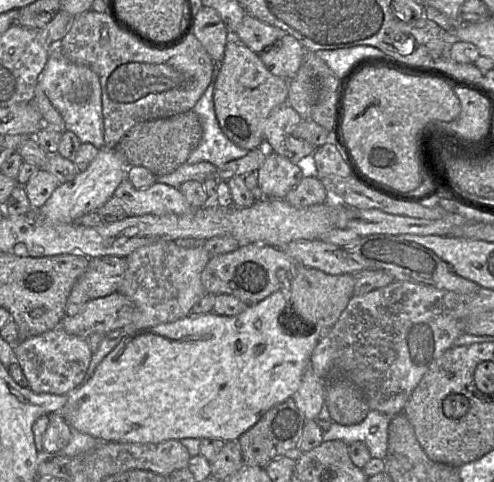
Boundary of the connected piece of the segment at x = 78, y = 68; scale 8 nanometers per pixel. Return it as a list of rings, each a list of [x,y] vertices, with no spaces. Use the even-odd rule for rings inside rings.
[[[56,45],[49,51],[45,67],[39,75],[38,85],[61,114],[66,130],[75,133],[81,143],[91,143],[100,150],[105,147],[101,85],[97,73],[85,65],[68,60]],[[83,83],[90,84],[91,94],[85,102],[76,102],[76,85]]]

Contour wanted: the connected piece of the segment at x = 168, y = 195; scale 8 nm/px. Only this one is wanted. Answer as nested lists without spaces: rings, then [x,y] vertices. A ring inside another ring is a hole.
[[[125,178],[116,188],[113,197],[123,203],[128,216],[185,215],[195,210],[179,188],[158,181],[148,188],[137,189]]]

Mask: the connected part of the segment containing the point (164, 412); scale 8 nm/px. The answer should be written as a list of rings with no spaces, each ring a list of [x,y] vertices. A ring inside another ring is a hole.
[[[281,289],[261,302],[248,306],[245,311],[236,316],[221,316],[213,312],[193,316],[187,315],[174,322],[160,324],[151,328],[127,334],[119,344],[101,361],[93,375],[77,388],[71,390],[66,396],[67,401],[59,412],[71,428],[81,433],[88,434],[104,442],[119,443],[160,443],[166,440],[181,440],[184,438],[217,438],[223,441],[237,441],[238,438],[249,430],[261,416],[270,408],[292,398],[299,389],[302,377],[310,366],[310,356],[321,339],[319,330],[312,329],[303,323],[306,334],[294,329],[287,329],[285,311],[287,308],[287,289]]]

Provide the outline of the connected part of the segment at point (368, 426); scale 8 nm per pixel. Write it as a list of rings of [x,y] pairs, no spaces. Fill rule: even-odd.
[[[369,407],[365,418],[357,425],[341,425],[332,422],[330,428],[323,433],[323,441],[340,440],[347,445],[353,442],[363,442],[369,449],[372,458],[382,459],[385,463],[390,420],[390,417]]]

